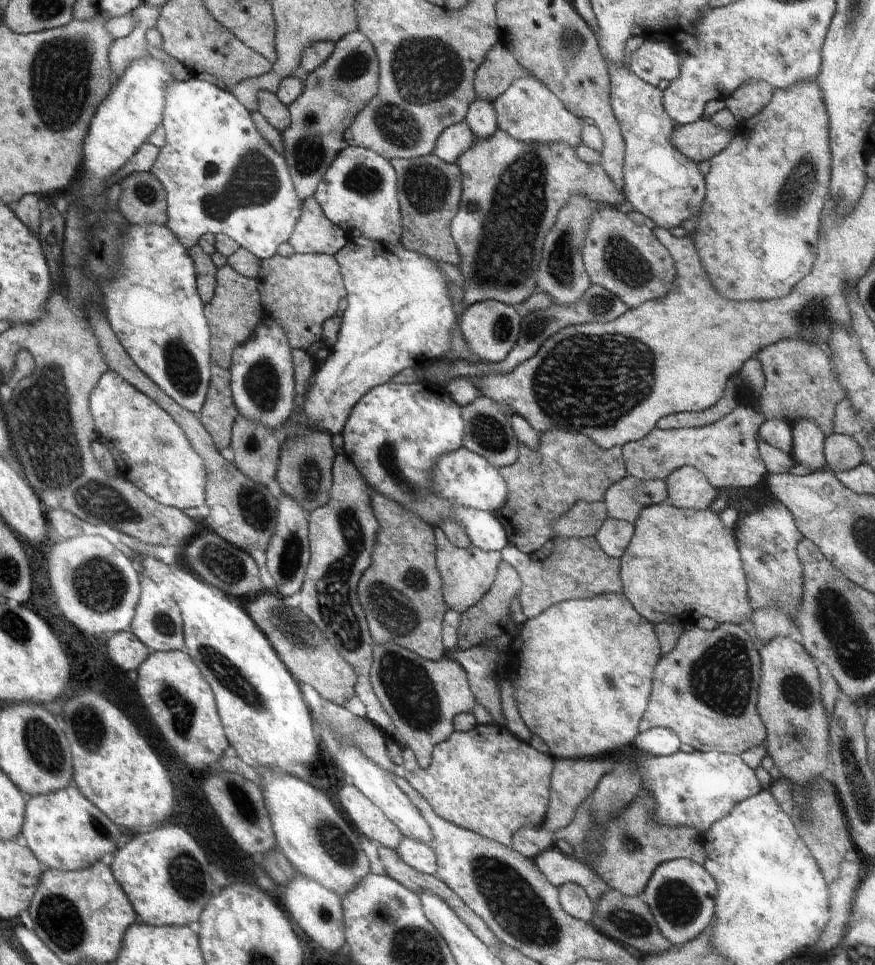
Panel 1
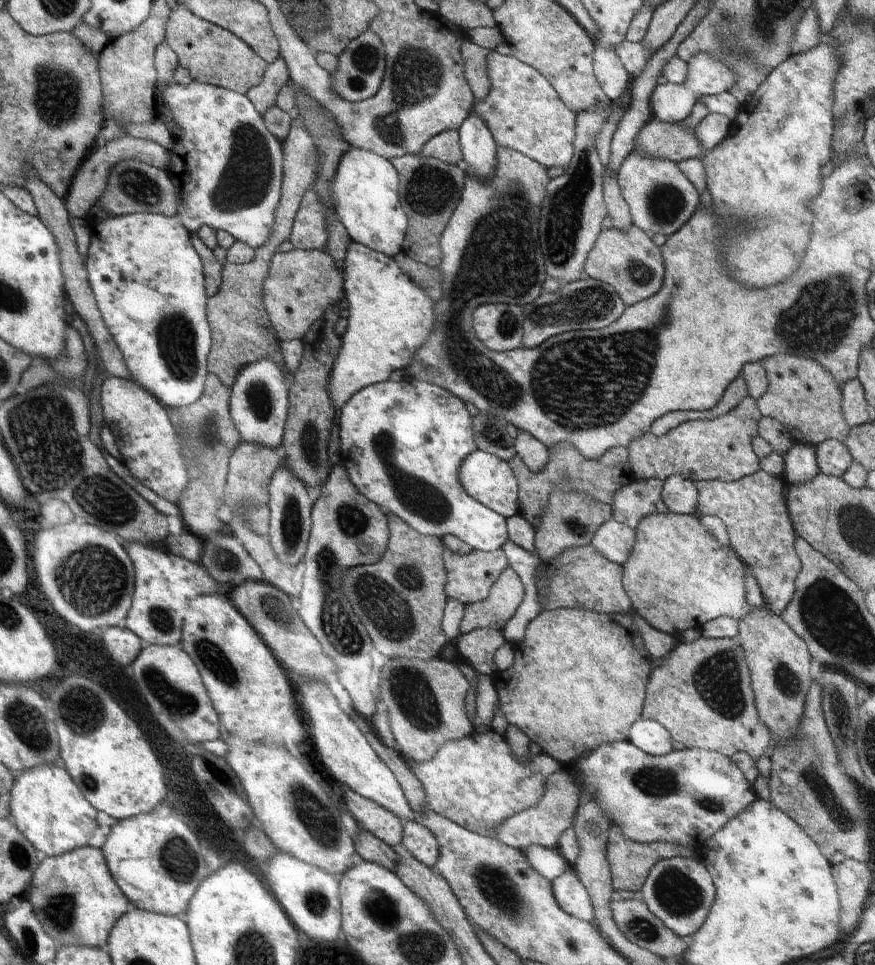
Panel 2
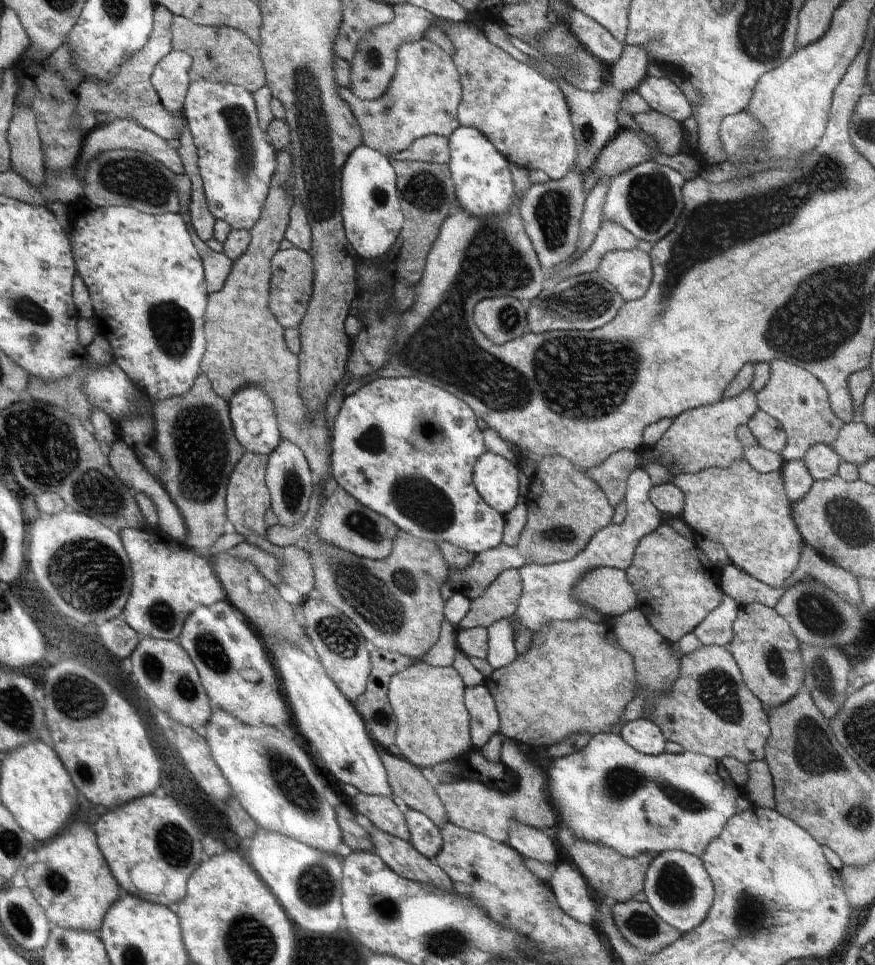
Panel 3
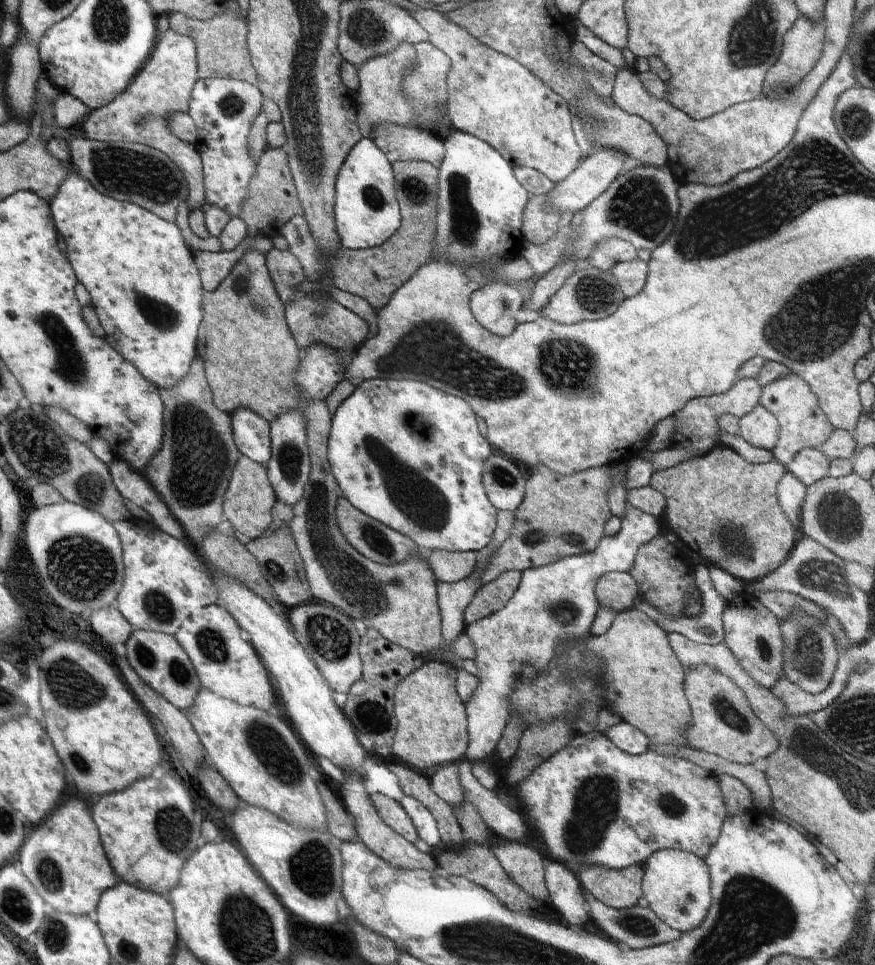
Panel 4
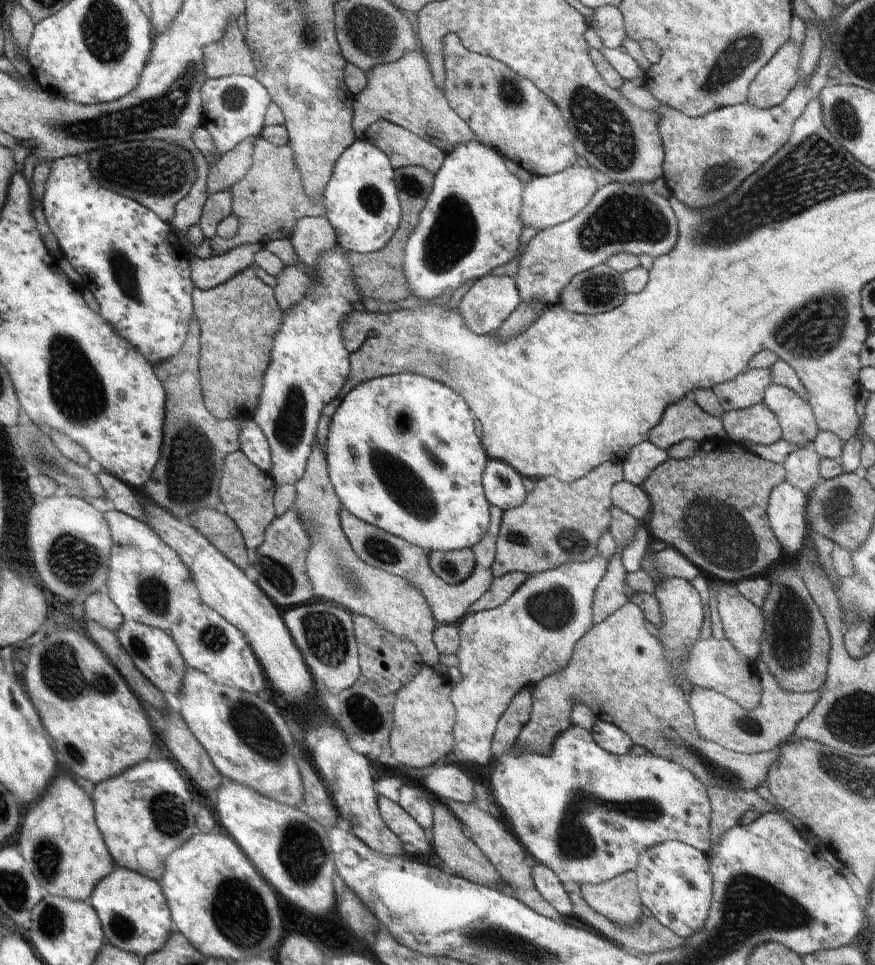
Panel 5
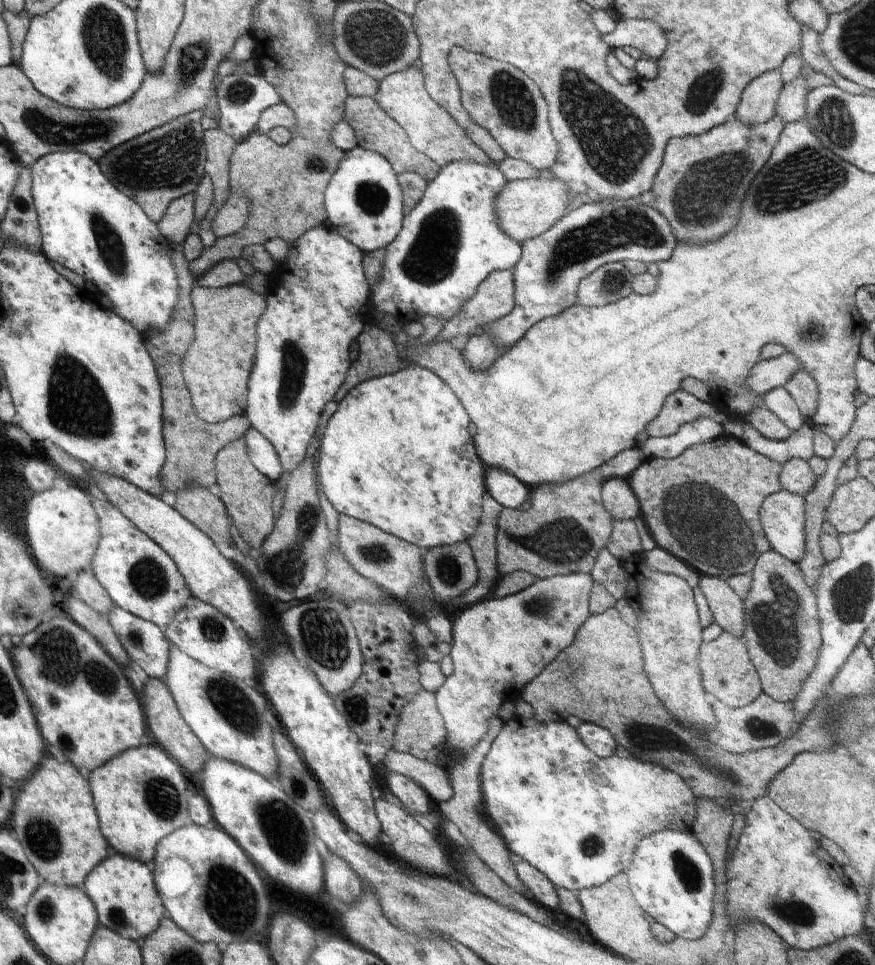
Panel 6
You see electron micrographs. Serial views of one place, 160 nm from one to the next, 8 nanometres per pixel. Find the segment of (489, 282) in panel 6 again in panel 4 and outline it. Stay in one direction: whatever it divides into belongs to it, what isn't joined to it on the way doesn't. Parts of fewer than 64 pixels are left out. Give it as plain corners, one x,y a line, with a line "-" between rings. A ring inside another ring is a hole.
501,280
474,290
469,303
471,314
478,324
500,337
515,332
516,313
523,305
524,300
516,285

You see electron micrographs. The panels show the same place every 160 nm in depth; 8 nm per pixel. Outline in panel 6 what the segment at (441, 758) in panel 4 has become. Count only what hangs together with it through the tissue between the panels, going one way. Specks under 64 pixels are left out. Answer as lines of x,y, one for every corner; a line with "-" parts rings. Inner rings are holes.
420,688
418,696
412,702
406,702
400,710
400,720
396,726
396,734
393,737
393,750
396,752
413,755
415,758
425,760
428,752
432,748
441,749
443,751
446,745
446,728
442,720
438,708
436,708
436,700
434,692
428,692
424,688

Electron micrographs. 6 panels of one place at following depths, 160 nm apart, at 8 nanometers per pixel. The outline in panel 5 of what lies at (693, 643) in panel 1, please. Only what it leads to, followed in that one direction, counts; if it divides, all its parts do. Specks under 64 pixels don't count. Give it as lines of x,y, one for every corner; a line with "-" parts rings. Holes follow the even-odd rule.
762,659
756,661
756,669
760,676
761,706
753,711
747,711
713,688
693,686
688,694
688,704
695,718
697,734
704,740
735,753
753,755
768,752
794,736
797,724
810,714
822,696
822,688
812,692
792,692
782,688

